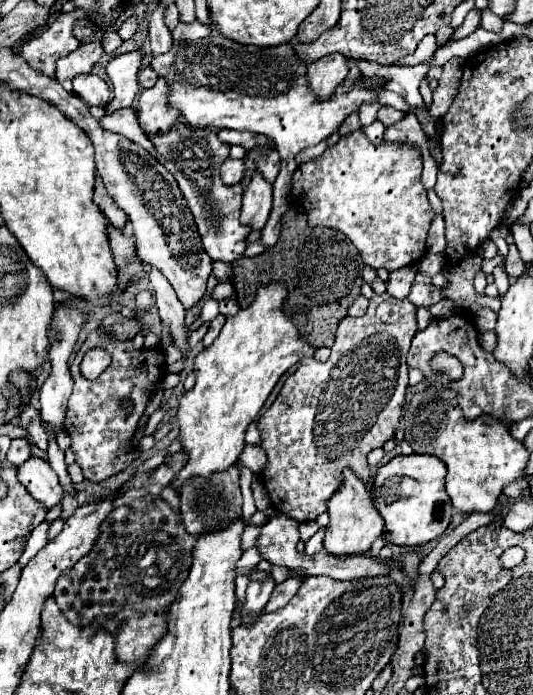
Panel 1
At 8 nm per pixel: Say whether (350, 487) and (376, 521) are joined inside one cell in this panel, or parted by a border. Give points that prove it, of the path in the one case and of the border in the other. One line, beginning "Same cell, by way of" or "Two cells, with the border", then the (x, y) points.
Same cell, by way of (352, 507)

